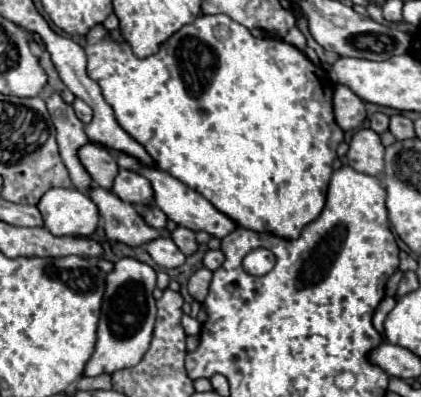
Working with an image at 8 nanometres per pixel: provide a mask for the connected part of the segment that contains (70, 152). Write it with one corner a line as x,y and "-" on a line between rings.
51,92
45,98
45,102
47,102
47,110
55,122
59,152
61,152
61,158
71,174
71,180
77,188
87,190
93,182
77,158
77,150
89,142
85,128
83,128
83,122
77,118
73,106
63,102
63,98
59,98
59,94

